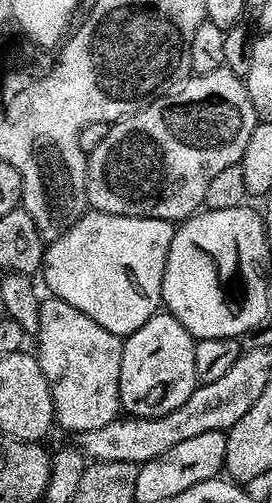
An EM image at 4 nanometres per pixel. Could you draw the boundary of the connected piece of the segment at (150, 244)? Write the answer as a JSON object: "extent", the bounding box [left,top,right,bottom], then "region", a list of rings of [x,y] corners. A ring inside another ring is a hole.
{"extent":[41,210,176,336],"region":[[[91,210],[43,252],[41,275],[54,297],[73,304],[101,328],[126,336],[163,306],[163,277],[176,223]]]}

